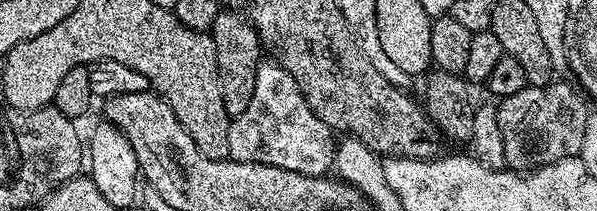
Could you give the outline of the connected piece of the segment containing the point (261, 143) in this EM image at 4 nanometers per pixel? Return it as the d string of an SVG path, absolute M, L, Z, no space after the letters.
M266 60L256 72L252 100L228 128L230 158L236 162L263 162L276 168L288 168L304 176L320 178L331 173L334 165L336 134L304 100L296 80L273 60Z

